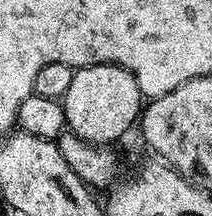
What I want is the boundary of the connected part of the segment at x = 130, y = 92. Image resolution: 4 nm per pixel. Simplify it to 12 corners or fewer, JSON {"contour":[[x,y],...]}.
{"contour":[[116,64],[76,68],[61,101],[70,131],[114,145],[145,107]]}

